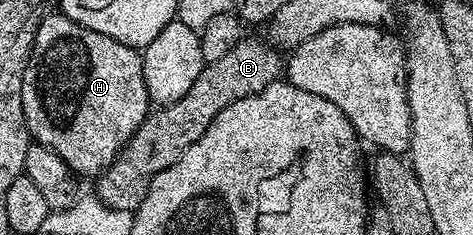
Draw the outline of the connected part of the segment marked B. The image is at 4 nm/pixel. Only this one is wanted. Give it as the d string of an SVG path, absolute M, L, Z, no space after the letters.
M249 37L238 41L236 47L232 47L232 51L228 51L228 55L203 64L200 75L196 75L196 83L192 83L192 87L188 87L188 91L176 103L163 105L146 114L144 123L118 152L116 160L104 172L97 174L97 200L103 201L113 209L131 211L138 209L140 203L144 203L144 195L148 195L148 187L152 183L152 179L156 179L156 175L160 175L160 171L172 167L172 163L176 163L176 159L180 159L180 155L184 155L184 151L188 151L188 147L192 147L192 143L196 143L196 139L200 139L200 135L204 135L204 131L208 131L212 119L216 119L216 115L220 115L220 111L224 111L224 107L236 103L236 99L244 99L248 95L259 93L264 87L268 87L273 81L277 81L283 76L283 54L275 49L269 40L257 41L256 38Z

